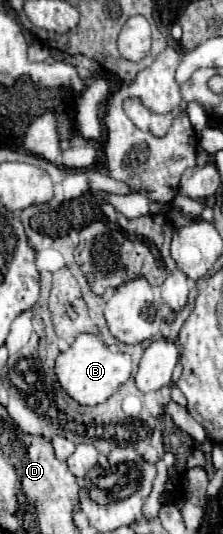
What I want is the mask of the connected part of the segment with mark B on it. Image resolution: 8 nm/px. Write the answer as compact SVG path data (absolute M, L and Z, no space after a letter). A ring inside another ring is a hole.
M82 333L74 343L56 357L54 365L60 387L80 405L104 403L122 383L130 379L132 361L126 353L112 353L96 335Z

